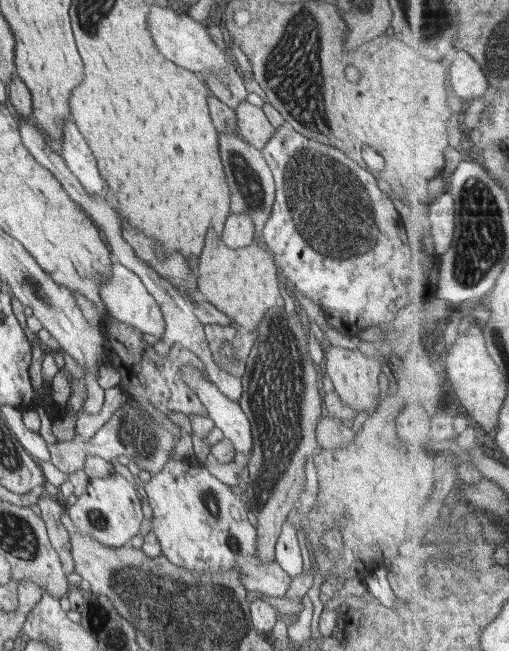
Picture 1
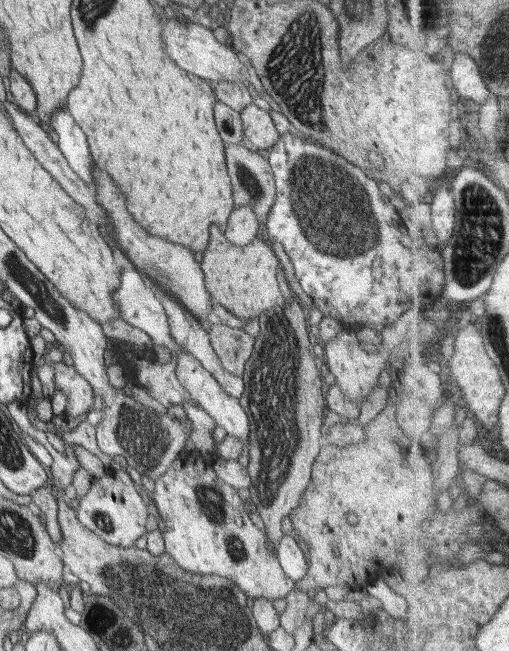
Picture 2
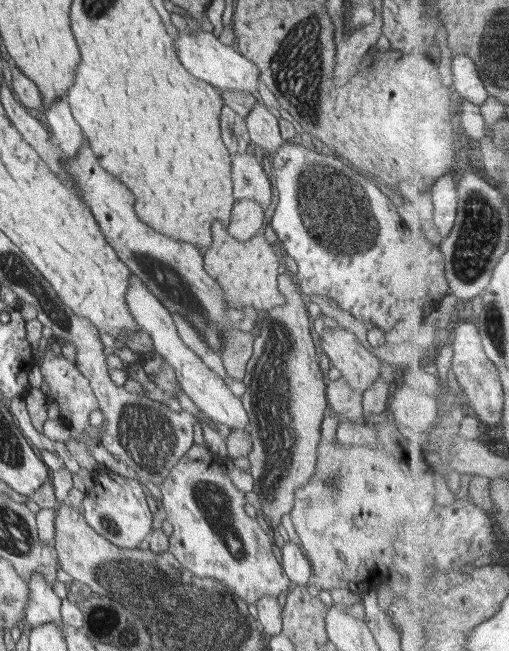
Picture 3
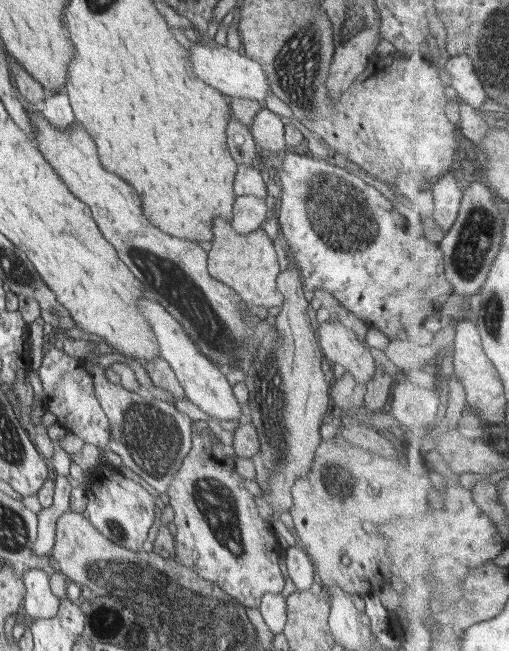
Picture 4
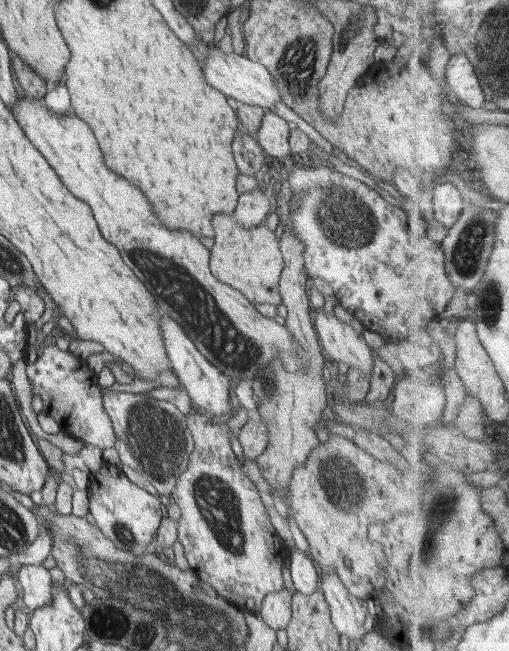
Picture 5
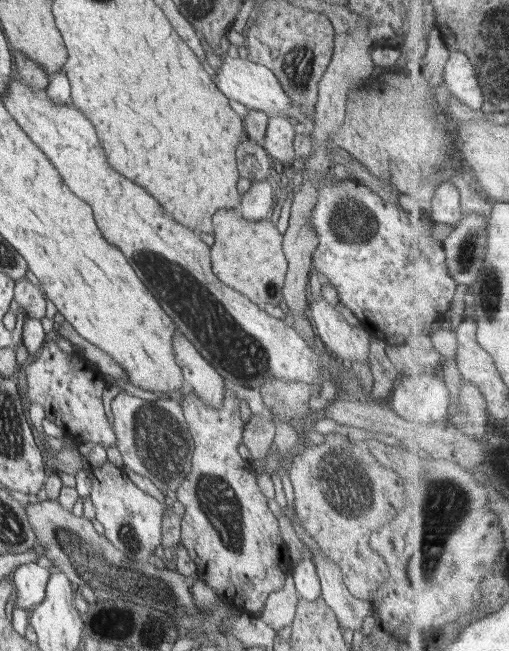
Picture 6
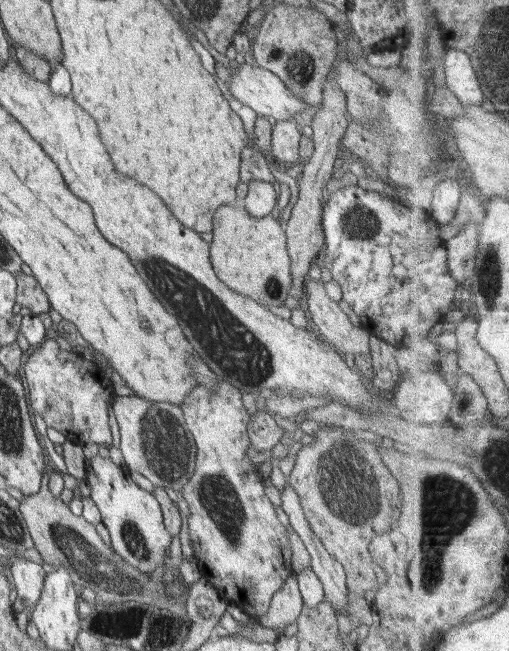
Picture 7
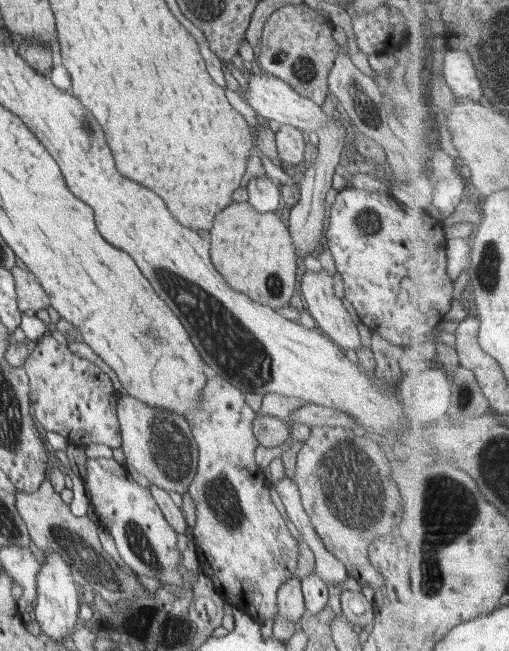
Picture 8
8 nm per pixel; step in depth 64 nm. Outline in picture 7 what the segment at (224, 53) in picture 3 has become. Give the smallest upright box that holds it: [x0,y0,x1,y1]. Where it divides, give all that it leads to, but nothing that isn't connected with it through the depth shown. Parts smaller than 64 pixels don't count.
[226,59,314,122]

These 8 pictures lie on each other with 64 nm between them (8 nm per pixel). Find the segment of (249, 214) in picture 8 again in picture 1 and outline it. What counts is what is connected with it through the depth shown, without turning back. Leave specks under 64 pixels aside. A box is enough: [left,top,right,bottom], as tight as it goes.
[196,229,285,332]

